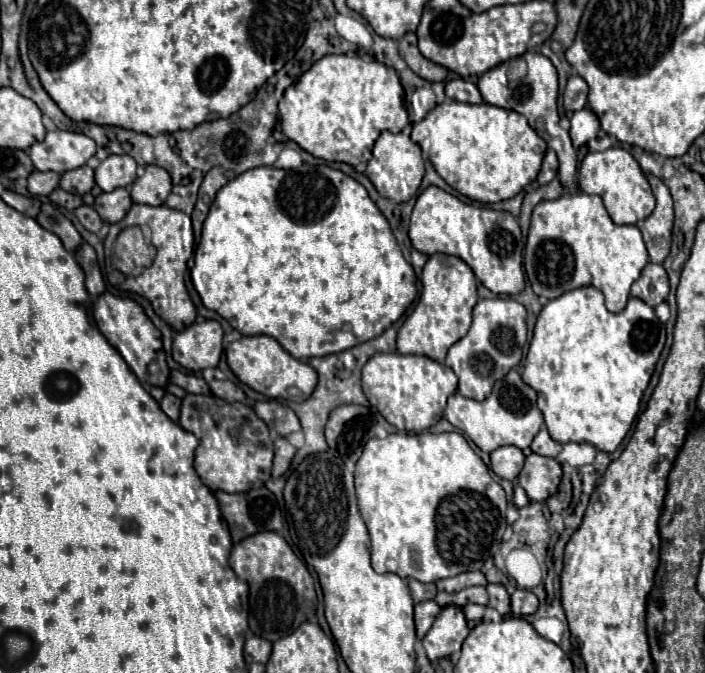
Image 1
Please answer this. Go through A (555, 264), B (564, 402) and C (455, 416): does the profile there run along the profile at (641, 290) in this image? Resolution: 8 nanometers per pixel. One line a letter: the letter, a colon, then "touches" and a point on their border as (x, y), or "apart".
A: touches (636, 278)
B: touches (642, 300)
C: apart

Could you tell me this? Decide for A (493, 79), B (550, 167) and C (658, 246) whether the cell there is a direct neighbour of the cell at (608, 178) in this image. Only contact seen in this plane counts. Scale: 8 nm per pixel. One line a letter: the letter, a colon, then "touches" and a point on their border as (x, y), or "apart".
A: touches (576, 177)
B: apart
C: touches (653, 196)

